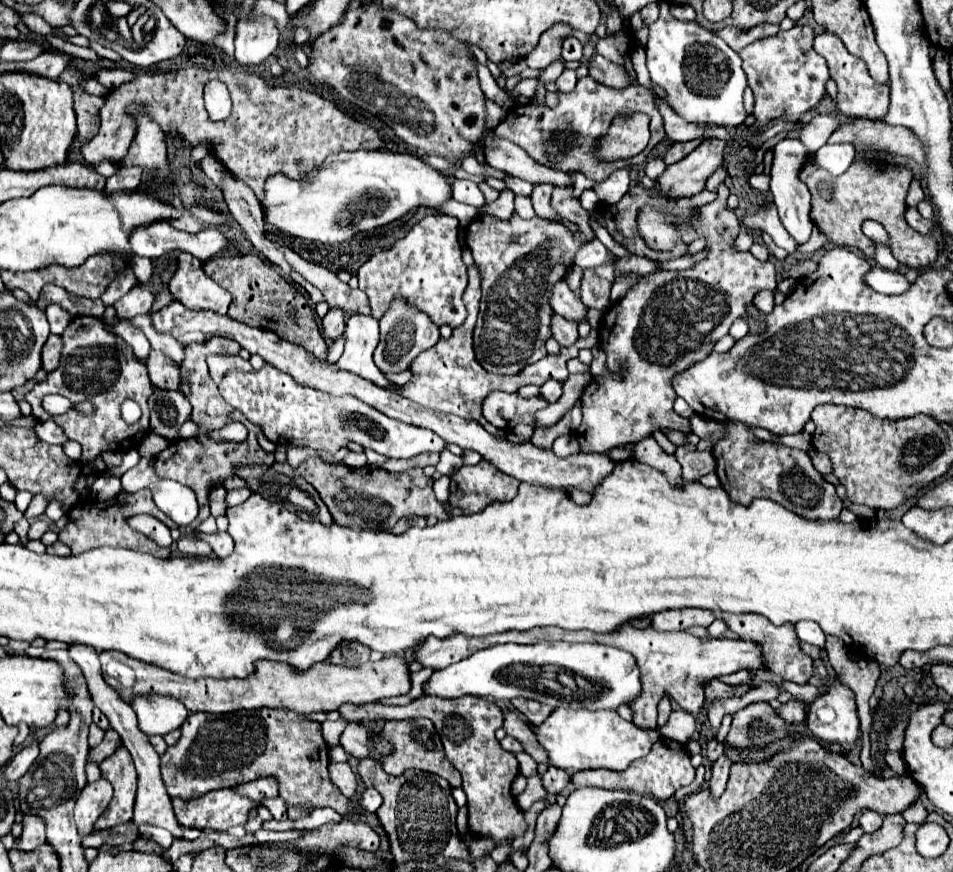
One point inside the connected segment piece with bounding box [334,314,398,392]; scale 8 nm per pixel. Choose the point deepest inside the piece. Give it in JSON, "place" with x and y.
{"place":[362,332]}

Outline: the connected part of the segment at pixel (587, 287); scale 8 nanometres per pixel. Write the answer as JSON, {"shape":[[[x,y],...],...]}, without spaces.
{"shape":[[[598,266],[598,268],[586,268],[584,280],[580,286],[580,298],[588,308],[596,308],[600,312],[608,312],[612,306],[610,300],[610,288],[614,282],[614,266]]]}

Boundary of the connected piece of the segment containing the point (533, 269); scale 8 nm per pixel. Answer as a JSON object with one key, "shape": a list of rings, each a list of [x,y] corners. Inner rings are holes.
{"shape":[[[574,184],[556,186],[550,204],[560,220],[550,220],[540,216],[524,220],[514,212],[510,220],[500,220],[494,216],[478,216],[476,220],[470,222],[470,226],[466,228],[466,244],[472,250],[474,262],[480,266],[482,272],[482,302],[480,302],[478,322],[474,328],[474,350],[484,370],[492,374],[518,374],[524,366],[538,362],[548,354],[544,344],[552,336],[550,332],[550,322],[554,316],[554,310],[550,306],[552,288],[556,282],[564,280],[568,268],[574,266],[578,250],[586,242],[596,238],[590,226],[592,220],[608,226],[606,230],[612,234],[612,238],[622,242],[632,254],[648,256],[661,262],[686,254],[688,244],[682,241],[678,241],[672,251],[650,250],[642,242],[636,230],[636,214],[640,206],[649,204],[652,207],[661,207],[672,215],[673,220],[682,217],[688,221],[691,219],[693,209],[716,200],[717,194],[702,190],[692,198],[666,199],[661,196],[650,196],[650,189],[644,191],[646,194],[642,194],[642,198],[635,197],[629,191],[616,206],[610,204],[596,210],[584,210],[580,198],[572,194]],[[564,220],[574,222],[578,230],[572,234],[564,226]],[[612,224],[616,228],[610,228]],[[510,236],[516,236],[518,244],[510,242]]]}

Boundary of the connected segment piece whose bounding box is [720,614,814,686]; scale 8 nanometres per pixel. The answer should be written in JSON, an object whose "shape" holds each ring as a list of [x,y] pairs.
{"shape":[[[720,614],[720,618],[726,620],[728,628],[738,634],[742,640],[754,642],[760,646],[766,668],[774,674],[778,674],[784,680],[790,680],[794,684],[808,684],[808,680],[812,678],[814,670],[812,670],[812,658],[800,648],[800,640],[796,636],[796,628],[792,624],[784,624],[784,626],[774,626],[772,622],[768,622],[768,618],[762,618],[758,614]]]}

